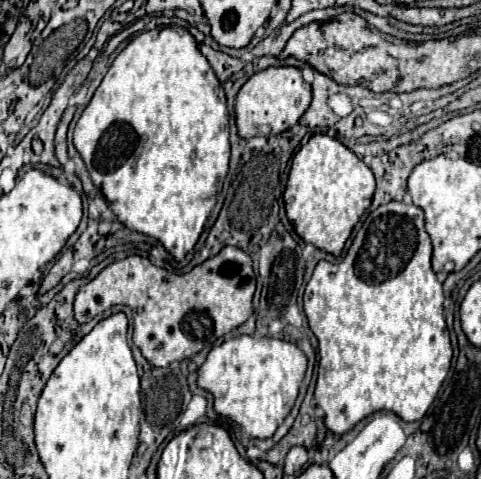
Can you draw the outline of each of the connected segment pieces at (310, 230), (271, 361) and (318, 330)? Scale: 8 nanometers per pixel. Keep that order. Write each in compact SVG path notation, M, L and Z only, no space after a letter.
M318 133L312 135L292 159L292 169L284 191L286 215L304 243L338 257L354 225L370 207L374 187L374 175L362 159L358 159L338 139Z
M240 335L214 345L198 369L198 387L214 395L214 411L238 423L250 437L272 437L284 417L290 413L306 371L306 355L292 343L262 337Z
M390 201L386 205L380 205L378 209L370 211L368 217L364 219L360 231L356 233L346 257L340 263L330 263L330 261L320 261L306 285L304 291L304 313L308 319L308 325L312 333L318 339L318 353L320 353L320 363L318 363L318 379L316 379L316 389L314 389L314 399L316 403L324 409L324 425L328 431L334 435L344 435L348 433L358 421L366 419L368 415L376 411L392 411L396 413L402 421L418 421L424 417L428 407L432 405L434 397L438 395L442 381L448 375L450 363L452 363L452 345L450 345L450 335L448 327L444 321L444 295L442 295L442 283L436 279L432 265L430 265L430 255L432 255L432 243L430 235L424 229L424 213L416 205L404 205L400 201Z

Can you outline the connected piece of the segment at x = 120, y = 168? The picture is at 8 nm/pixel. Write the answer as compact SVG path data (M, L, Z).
M162 27L152 29L146 33L140 33L136 39L132 39L126 49L118 53L114 63L110 65L108 73L104 75L100 87L94 91L88 107L80 115L76 129L74 129L74 147L78 149L80 157L86 163L86 169L94 181L94 185L100 185L100 191L108 199L110 209L118 217L120 223L124 223L128 229L150 235L158 239L168 253L172 253L174 259L184 259L186 253L196 245L200 233L204 231L204 225L210 217L210 211L222 191L224 177L228 173L228 161L230 161L230 141L228 141L228 109L226 109L226 97L224 89L220 87L220 81L216 79L216 73L212 71L208 59L200 55L200 49L196 47L196 39L184 29L184 27Z

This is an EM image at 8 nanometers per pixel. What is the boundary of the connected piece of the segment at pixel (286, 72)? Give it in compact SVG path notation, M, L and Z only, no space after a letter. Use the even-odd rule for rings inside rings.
M268 67L264 71L254 73L238 91L236 97L236 125L238 133L244 139L254 135L268 137L268 131L278 135L296 125L296 121L304 115L312 99L310 83L304 81L302 71L298 67Z

